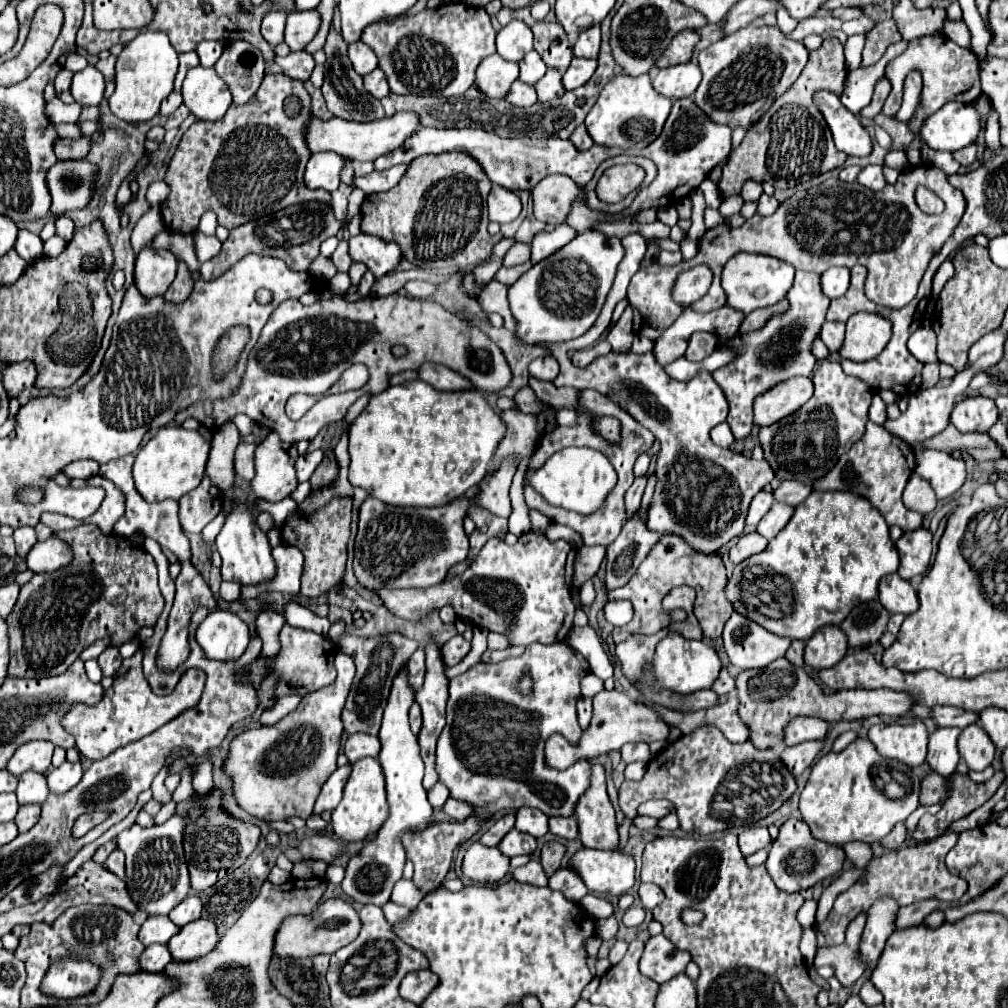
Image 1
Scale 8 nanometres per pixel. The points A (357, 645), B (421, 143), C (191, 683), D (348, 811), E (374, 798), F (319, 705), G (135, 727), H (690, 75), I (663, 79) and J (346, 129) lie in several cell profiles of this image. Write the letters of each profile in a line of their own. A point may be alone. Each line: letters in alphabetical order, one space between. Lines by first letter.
A
B
C G
D E
F
H I
J

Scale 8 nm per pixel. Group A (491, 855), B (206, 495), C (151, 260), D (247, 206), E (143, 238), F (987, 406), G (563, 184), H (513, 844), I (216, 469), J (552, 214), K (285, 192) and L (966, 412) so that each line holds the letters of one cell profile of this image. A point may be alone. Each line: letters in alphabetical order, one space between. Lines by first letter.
A
B
C
D K
E
F L
G J
H
I

